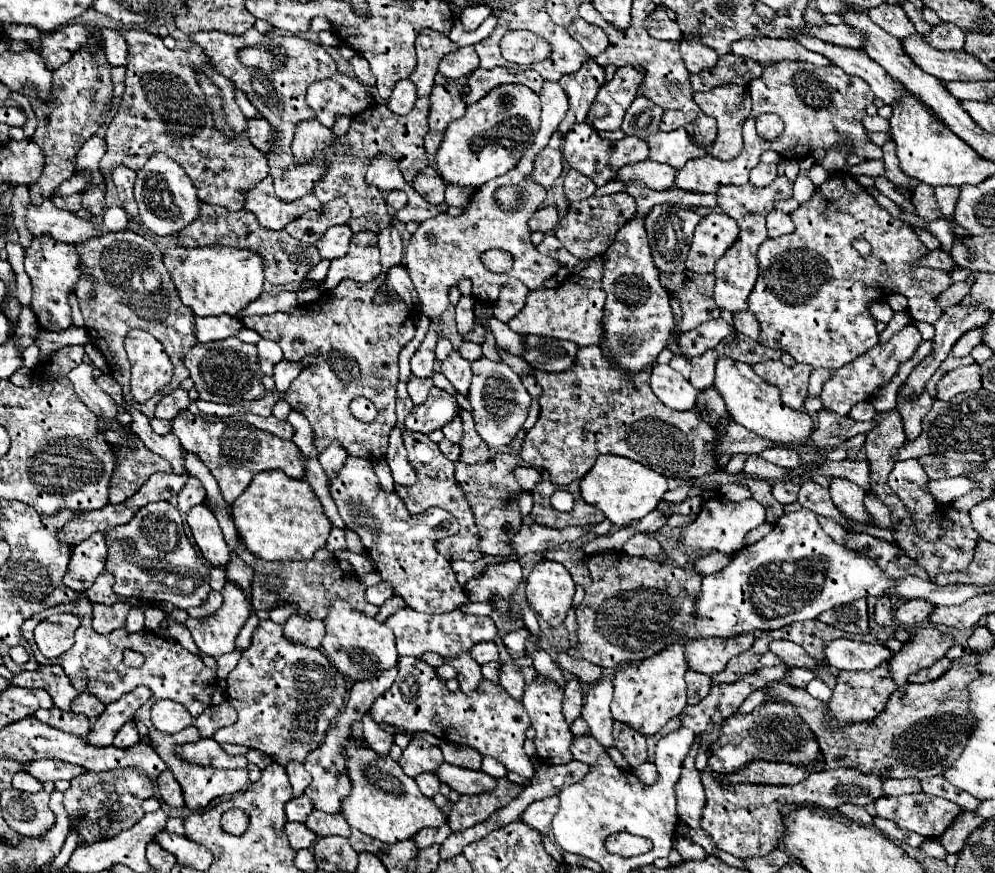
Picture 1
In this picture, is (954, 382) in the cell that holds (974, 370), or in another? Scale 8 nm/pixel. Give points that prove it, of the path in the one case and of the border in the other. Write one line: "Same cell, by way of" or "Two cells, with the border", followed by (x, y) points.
Same cell, by way of (965, 379)

